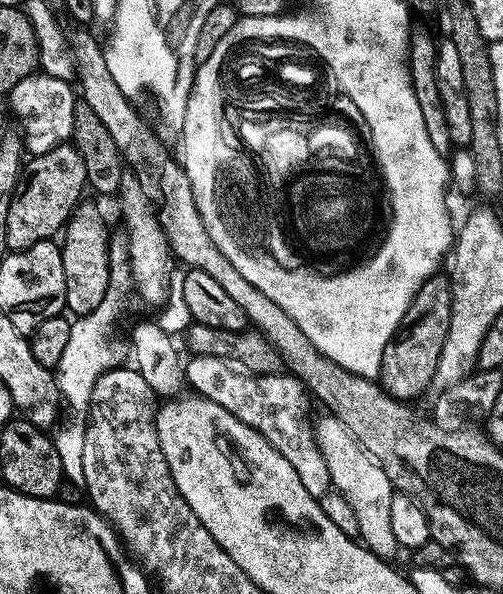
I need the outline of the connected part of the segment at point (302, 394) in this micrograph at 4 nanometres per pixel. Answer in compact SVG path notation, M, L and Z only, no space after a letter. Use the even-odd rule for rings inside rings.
M213 355L192 356L191 362L185 365L185 381L192 385L194 392L201 397L208 397L213 403L225 407L241 423L253 427L267 442L289 463L293 463L293 471L301 475L301 483L309 495L322 498L332 492L329 467L325 467L325 459L315 441L313 421L307 418L308 390L304 383L292 375L261 374L244 371L225 358Z

